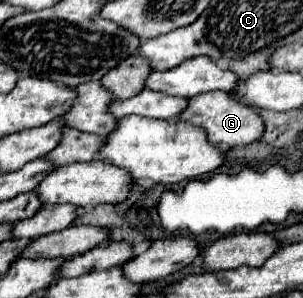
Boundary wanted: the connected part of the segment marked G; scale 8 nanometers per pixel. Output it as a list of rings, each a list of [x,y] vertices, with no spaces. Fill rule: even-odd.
[[[210,91],[198,97],[190,97],[184,113],[178,115],[178,121],[204,129],[208,135],[208,141],[214,145],[230,145],[230,147],[246,145],[246,143],[258,141],[264,133],[264,121],[258,115],[258,111],[250,105],[238,103],[228,93],[222,93],[222,91]]]

